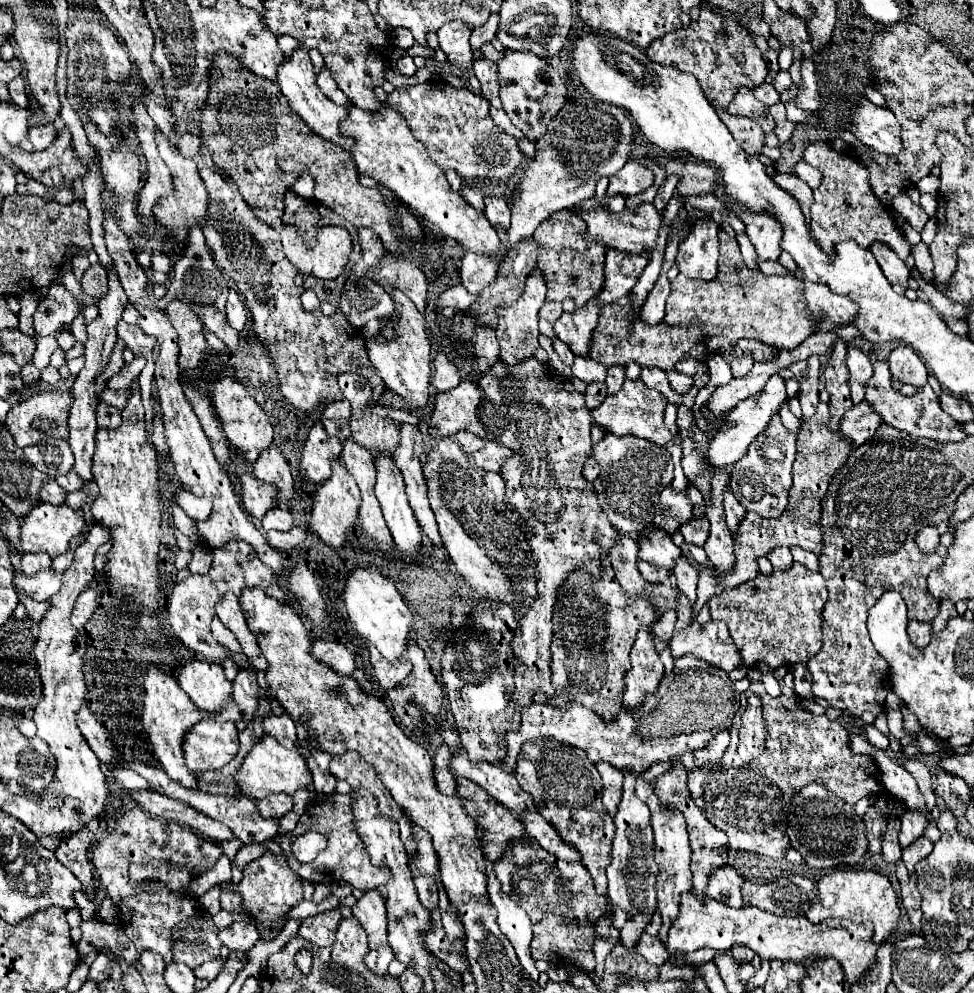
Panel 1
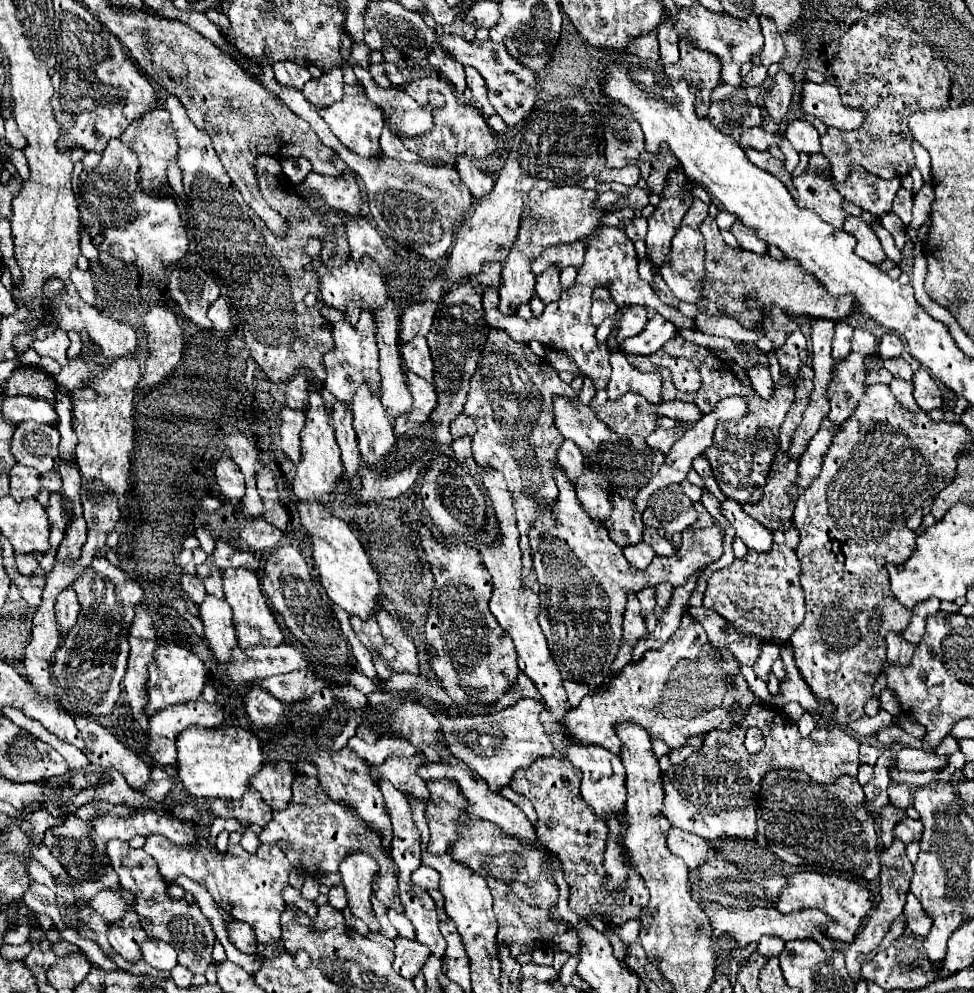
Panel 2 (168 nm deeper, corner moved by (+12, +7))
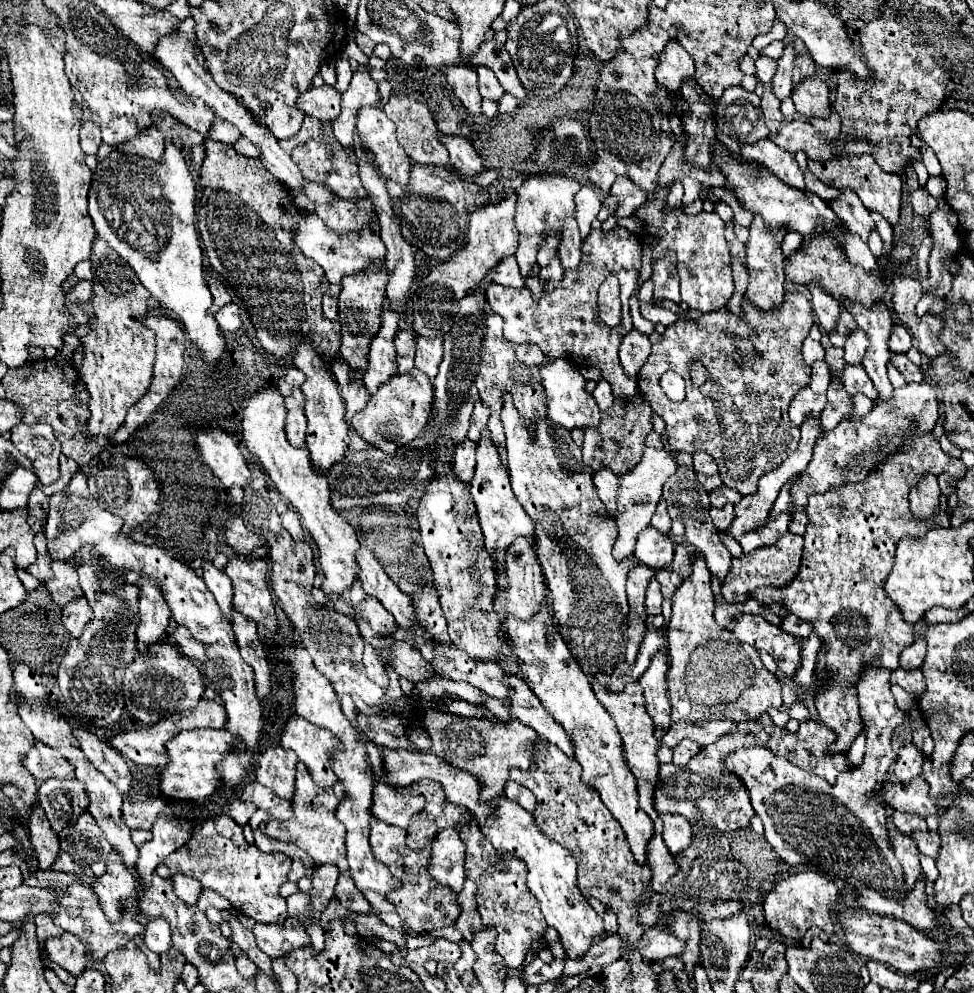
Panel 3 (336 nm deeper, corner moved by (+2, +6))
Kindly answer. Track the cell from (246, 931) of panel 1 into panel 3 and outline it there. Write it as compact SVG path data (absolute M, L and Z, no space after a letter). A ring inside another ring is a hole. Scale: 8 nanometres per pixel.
M310 910L300 918L300 920L290 920L288 918L288 926L272 926L272 924L256 924L254 926L254 936L256 936L256 944L258 948L268 954L270 958L278 958L284 956L290 950L296 950L300 946L310 944L310 936L306 934L304 926L308 922Z

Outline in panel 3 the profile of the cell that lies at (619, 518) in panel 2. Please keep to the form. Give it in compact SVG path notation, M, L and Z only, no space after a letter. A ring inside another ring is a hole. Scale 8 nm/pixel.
M600 470L600 474L594 474L594 482L600 494L600 500L610 510L610 514L616 518L616 494L618 494L618 478L612 474L612 470Z

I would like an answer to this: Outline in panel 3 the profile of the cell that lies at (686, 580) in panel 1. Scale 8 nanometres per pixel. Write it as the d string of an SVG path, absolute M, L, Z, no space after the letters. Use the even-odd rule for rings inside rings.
M664 498L660 500L660 506L658 506L656 512L654 512L650 526L656 528L660 534L670 536L670 518L668 518L668 512L666 512L666 502L664 502Z

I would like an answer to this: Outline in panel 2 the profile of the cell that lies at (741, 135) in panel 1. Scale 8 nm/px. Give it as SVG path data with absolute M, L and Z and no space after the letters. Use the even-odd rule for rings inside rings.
M750 127L742 133L740 137L740 147L742 149L756 149L756 151L766 151L768 147L778 147L782 139L782 133L768 133L764 127Z

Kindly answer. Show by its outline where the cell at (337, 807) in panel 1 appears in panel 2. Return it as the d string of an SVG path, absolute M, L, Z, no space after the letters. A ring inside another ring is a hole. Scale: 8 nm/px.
M300 775L294 777L292 799L288 807L282 811L274 811L272 821L260 833L260 843L282 845L294 869L316 877L322 877L326 873L336 873L336 863L340 863L350 851L372 853L372 857L380 865L380 877L378 883L374 885L376 897L386 907L404 913L400 897L392 897L398 895L398 867L392 863L386 849L382 849L382 837L378 837L378 833L370 833L366 825L362 825L358 817L354 817L354 813L346 809L346 805L338 805L336 801L330 801L330 797L320 787L316 777L300 777Z

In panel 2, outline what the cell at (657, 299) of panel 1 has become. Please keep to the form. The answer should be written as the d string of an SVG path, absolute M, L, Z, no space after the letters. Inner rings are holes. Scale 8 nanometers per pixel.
M632 305L618 321L616 325L616 341L618 341L618 349L622 351L624 349L624 341L634 337L634 335L640 335L646 327L646 307L642 305Z

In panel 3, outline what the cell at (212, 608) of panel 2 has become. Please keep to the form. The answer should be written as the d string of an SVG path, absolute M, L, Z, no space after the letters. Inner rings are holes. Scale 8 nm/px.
M208 558L208 562L204 564L202 570L204 570L202 578L204 578L206 586L210 588L210 592L214 594L214 598L216 598L216 602L220 606L222 616L228 622L232 622L230 614L232 614L234 606L232 606L232 584L230 584L230 578L224 572L220 572L218 568L214 568L214 564L212 564L210 558Z

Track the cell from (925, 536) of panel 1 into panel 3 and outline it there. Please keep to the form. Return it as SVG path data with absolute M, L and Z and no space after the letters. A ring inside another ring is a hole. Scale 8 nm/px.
M926 474L924 480L912 488L910 496L910 508L918 522L928 522L940 504L940 488L938 478L934 474Z

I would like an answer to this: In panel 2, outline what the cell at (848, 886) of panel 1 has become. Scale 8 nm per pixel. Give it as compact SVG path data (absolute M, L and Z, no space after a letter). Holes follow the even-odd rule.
M800 871L796 875L788 875L786 879L788 879L788 885L780 891L776 909L778 911L822 909L830 917L830 925L826 925L826 935L834 937L834 941L850 943L854 939L858 925L872 909L872 901L874 901L872 893L854 881L846 881L834 875L820 875L814 871Z

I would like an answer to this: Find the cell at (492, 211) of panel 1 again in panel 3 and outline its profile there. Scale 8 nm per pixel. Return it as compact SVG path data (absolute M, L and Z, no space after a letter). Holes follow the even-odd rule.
M440 136L440 142L444 142L446 150L450 152L450 162L460 174L478 176L478 174L482 174L486 170L484 164L482 164L482 158L474 150L472 142L468 142L466 138Z

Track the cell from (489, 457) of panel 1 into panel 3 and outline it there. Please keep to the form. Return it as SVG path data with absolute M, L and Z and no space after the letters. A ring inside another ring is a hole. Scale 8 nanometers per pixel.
M465 438L455 451L454 472L458 479L468 484L471 482L476 466L476 443Z

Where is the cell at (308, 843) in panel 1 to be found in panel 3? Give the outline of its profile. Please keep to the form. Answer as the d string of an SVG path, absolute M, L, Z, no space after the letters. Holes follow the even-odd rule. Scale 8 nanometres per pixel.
M226 814L212 816L196 826L192 838L170 854L156 872L162 878L186 874L196 878L202 886L216 890L224 896L238 912L254 918L260 924L284 924L286 920L286 898L280 896L280 886L288 882L292 860L286 854L262 854L254 844L244 840L242 828Z

